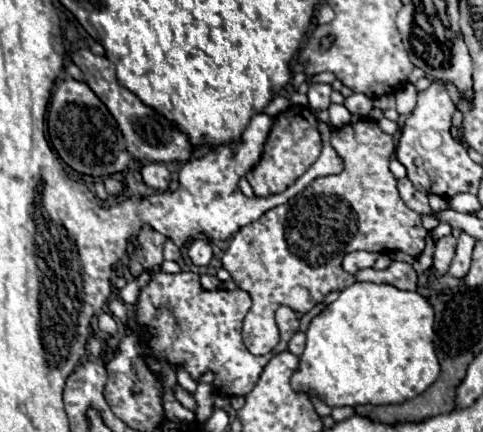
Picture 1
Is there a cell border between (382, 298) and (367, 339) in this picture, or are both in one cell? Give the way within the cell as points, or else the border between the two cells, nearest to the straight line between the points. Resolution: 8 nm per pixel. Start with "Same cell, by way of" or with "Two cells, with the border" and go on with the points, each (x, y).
Same cell, by way of (375, 325)

